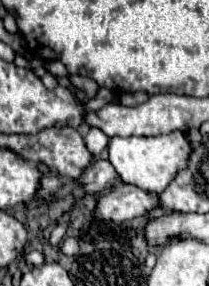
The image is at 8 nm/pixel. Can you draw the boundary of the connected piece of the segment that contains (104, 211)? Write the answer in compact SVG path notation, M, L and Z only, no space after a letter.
M119 184L97 198L93 220L103 220L103 222L133 220L137 216L147 214L147 210L157 208L159 202L155 202L155 198L157 194L139 190L133 184Z

